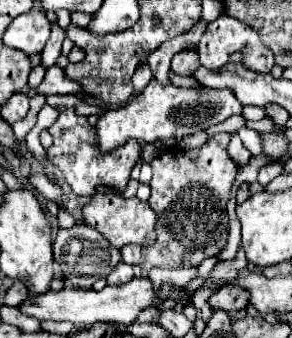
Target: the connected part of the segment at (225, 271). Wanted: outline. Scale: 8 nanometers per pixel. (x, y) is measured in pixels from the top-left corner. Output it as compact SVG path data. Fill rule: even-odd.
M240 243L240 249L238 249L238 255L234 259L228 259L228 261L222 261L216 265L216 269L212 271L212 277L210 279L222 279L224 281L230 281L230 279L236 279L238 277L238 271L246 269L246 255L242 251L242 243Z

